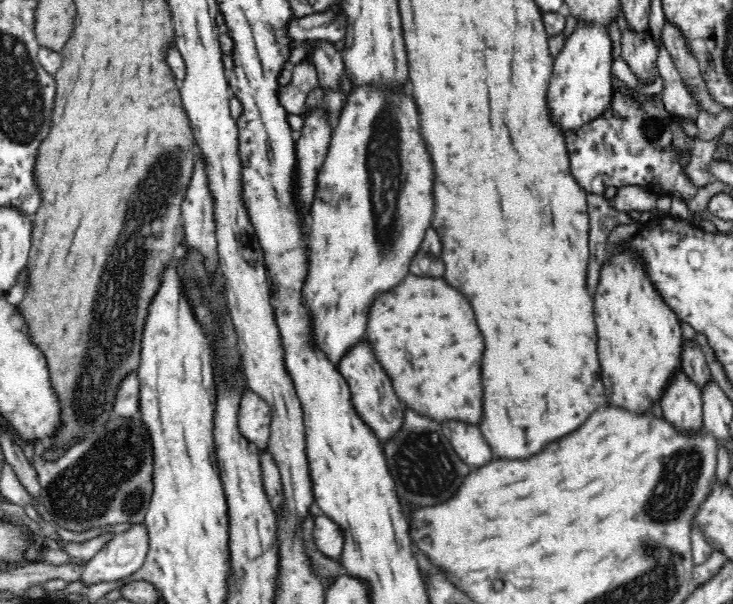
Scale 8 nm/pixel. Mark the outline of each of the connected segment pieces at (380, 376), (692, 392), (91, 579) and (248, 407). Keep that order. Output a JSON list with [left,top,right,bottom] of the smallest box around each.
[[337,337,404,444],[660,370,703,432],[79,523,148,586],[238,389,272,449]]

